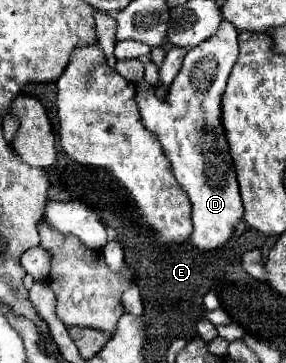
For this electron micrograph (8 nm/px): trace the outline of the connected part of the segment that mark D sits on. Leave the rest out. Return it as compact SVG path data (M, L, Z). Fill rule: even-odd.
M223 22L209 40L187 52L183 68L171 82L167 98L163 100L163 108L159 108L159 98L153 96L155 102L151 102L149 92L137 92L143 124L147 130L157 134L173 166L177 182L193 204L191 244L199 250L215 250L217 246L225 244L227 234L243 218L237 176L223 134L219 108L221 94L225 90L229 72L237 62L237 56L237 30L233 30L231 22ZM221 42L225 42L225 46Z

